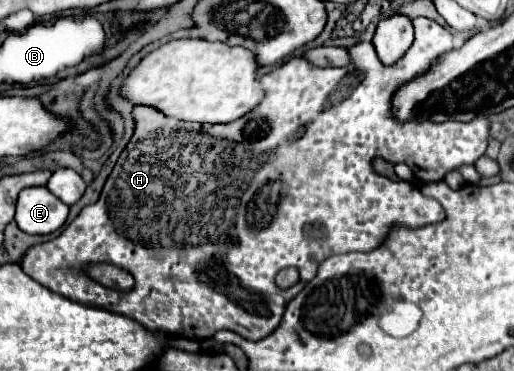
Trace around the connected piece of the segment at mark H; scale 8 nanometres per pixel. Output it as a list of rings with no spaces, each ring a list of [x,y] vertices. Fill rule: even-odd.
[[[415,18],[413,26],[415,26],[415,40],[413,40],[411,48],[405,52],[405,58],[401,58],[401,62],[397,62],[393,66],[385,66],[385,64],[379,62],[377,52],[375,52],[371,42],[359,42],[359,44],[351,46],[349,48],[349,60],[351,62],[349,62],[349,66],[343,66],[343,68],[317,68],[317,66],[311,66],[309,62],[305,62],[303,58],[285,60],[273,72],[259,78],[259,82],[263,86],[263,100],[259,102],[259,106],[255,106],[249,114],[245,114],[243,118],[239,118],[235,122],[229,122],[229,124],[201,124],[201,128],[195,132],[195,130],[191,130],[189,122],[179,122],[179,120],[173,120],[173,118],[165,118],[155,108],[149,108],[149,106],[133,108],[133,112],[131,112],[131,116],[135,120],[133,136],[127,144],[127,148],[121,152],[113,172],[109,174],[99,200],[95,204],[85,206],[81,210],[81,214],[61,232],[61,236],[29,248],[23,256],[21,268],[25,270],[25,274],[29,274],[33,280],[41,282],[45,288],[49,288],[53,292],[57,292],[57,294],[61,294],[61,296],[65,296],[73,302],[81,302],[85,306],[97,306],[97,308],[105,308],[109,312],[133,318],[133,320],[141,322],[141,326],[145,326],[145,330],[163,332],[163,334],[169,334],[169,336],[185,336],[185,338],[207,340],[215,334],[215,328],[221,328],[221,330],[233,330],[239,336],[243,336],[245,340],[253,340],[253,342],[263,340],[265,336],[269,336],[279,326],[281,316],[285,312],[285,304],[289,300],[293,300],[309,280],[315,278],[317,268],[325,258],[329,258],[333,254],[345,254],[345,252],[375,250],[375,246],[383,244],[385,238],[389,236],[391,228],[395,228],[395,226],[421,228],[421,226],[437,224],[437,222],[445,220],[445,210],[435,198],[429,198],[429,196],[421,194],[421,190],[411,182],[391,182],[389,178],[379,176],[371,166],[373,158],[383,158],[391,164],[405,162],[407,166],[411,166],[413,174],[421,182],[439,182],[439,180],[445,178],[447,172],[451,172],[451,170],[455,170],[457,166],[463,166],[463,164],[475,164],[475,160],[485,154],[487,136],[489,136],[489,121],[485,114],[477,114],[473,118],[477,118],[477,120],[473,120],[473,124],[463,124],[467,122],[453,122],[453,120],[443,122],[443,124],[435,124],[435,122],[405,122],[405,124],[401,124],[393,118],[393,114],[391,114],[391,96],[395,94],[395,90],[401,84],[405,84],[409,78],[415,78],[417,74],[425,72],[437,60],[437,56],[441,56],[443,52],[453,48],[451,32],[445,30],[443,26],[439,26],[435,20]],[[91,262],[107,262],[107,264],[113,264],[113,266],[119,266],[119,268],[127,270],[135,278],[135,288],[129,290],[129,292],[105,290],[101,284],[93,282],[91,278],[87,278],[81,272],[85,268],[85,264],[91,264]],[[287,266],[295,266],[301,274],[301,280],[293,288],[281,290],[275,284],[275,274],[279,272],[279,268],[287,268]]]

